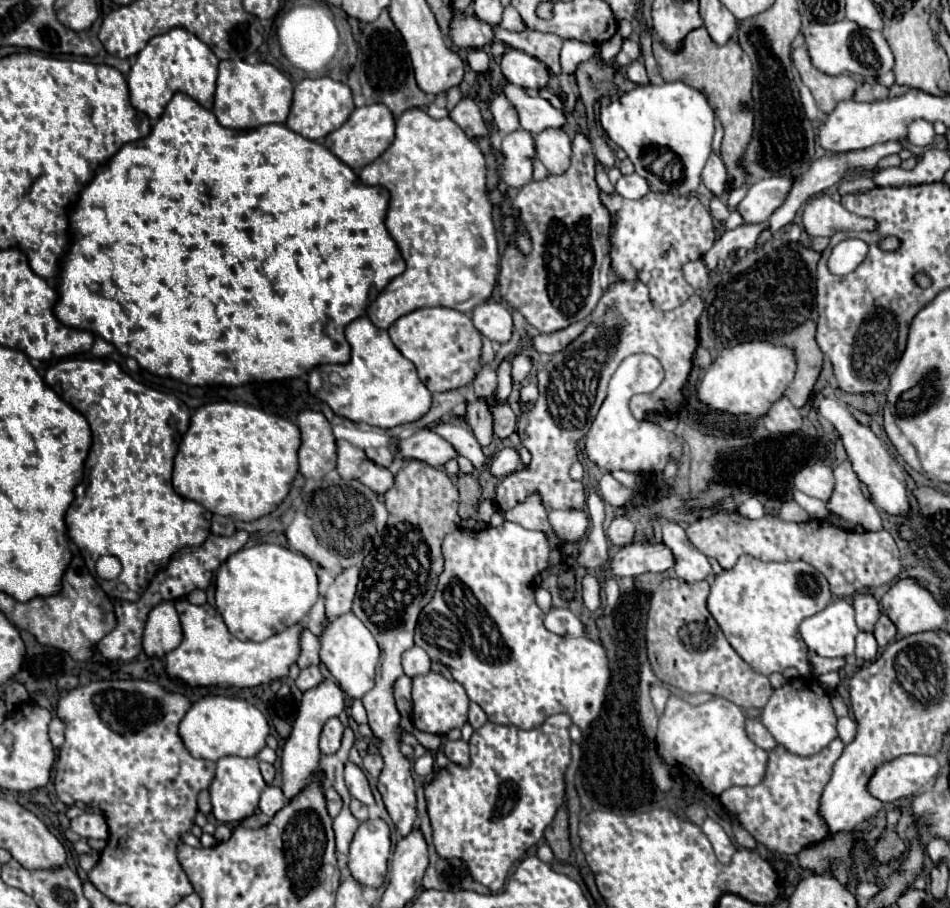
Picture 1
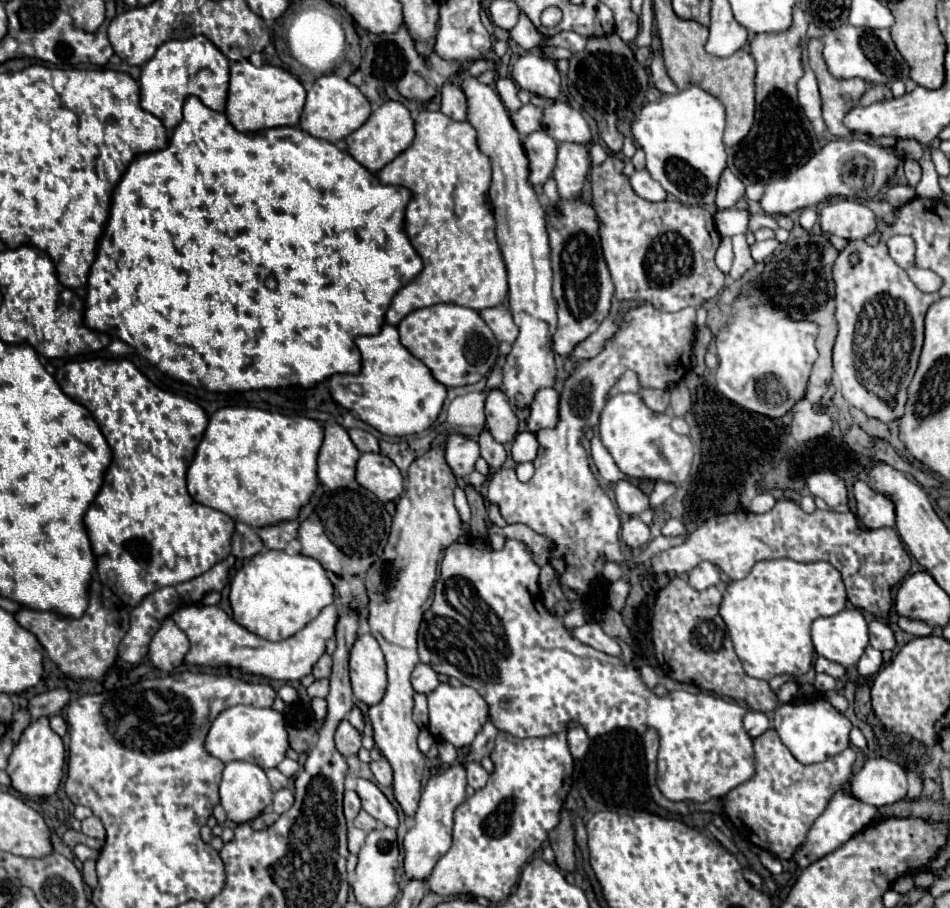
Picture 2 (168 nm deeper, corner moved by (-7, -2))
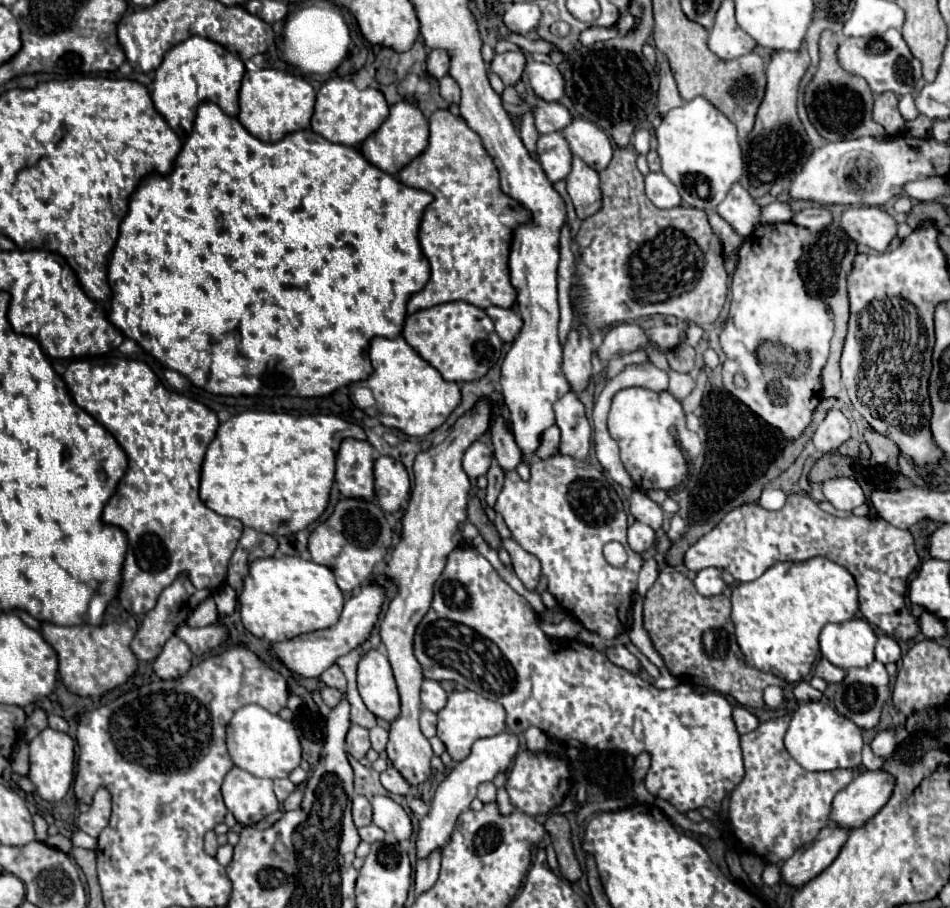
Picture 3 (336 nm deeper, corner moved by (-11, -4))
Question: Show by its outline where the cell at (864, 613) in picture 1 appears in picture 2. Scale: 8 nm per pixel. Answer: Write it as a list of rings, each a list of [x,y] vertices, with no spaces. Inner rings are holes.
[[[870,621],[870,645],[878,651],[892,651],[896,647],[896,641],[894,641],[894,633],[892,629],[884,623],[884,621]]]

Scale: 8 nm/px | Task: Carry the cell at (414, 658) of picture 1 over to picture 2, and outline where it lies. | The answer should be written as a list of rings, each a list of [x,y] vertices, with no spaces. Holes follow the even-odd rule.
[[[418,663],[414,673],[412,673],[412,687],[416,693],[432,693],[432,689],[436,689],[440,685],[438,675],[434,673],[434,669],[426,663]]]

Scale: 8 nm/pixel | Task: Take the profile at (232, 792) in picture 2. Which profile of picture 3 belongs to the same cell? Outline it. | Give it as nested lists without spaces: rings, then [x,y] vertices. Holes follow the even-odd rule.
[[[232,767],[228,771],[228,775],[224,777],[224,783],[222,783],[222,795],[224,795],[224,803],[228,807],[228,811],[236,817],[236,821],[240,825],[256,825],[260,819],[264,819],[266,815],[278,811],[278,799],[274,795],[274,789],[272,789],[272,779],[262,779],[262,777],[256,777],[240,767]]]

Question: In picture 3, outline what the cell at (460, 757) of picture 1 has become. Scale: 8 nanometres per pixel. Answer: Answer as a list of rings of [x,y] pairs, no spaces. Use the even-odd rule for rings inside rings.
[[[480,783],[480,787],[478,787],[478,799],[482,801],[482,803],[490,803],[490,801],[494,801],[496,799],[496,787],[494,787],[494,783]]]

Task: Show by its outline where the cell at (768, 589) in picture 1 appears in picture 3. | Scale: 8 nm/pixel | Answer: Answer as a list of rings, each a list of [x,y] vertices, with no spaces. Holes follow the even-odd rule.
[[[826,557],[776,563],[762,577],[738,583],[732,591],[732,623],[746,663],[788,683],[802,681],[820,657],[820,629],[826,623],[844,623],[856,611],[858,591],[854,577]]]

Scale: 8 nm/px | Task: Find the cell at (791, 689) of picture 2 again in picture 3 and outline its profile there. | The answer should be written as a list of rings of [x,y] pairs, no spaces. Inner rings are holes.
[[[800,681],[796,687],[794,687],[794,695],[799,702],[821,700],[823,693],[810,687],[810,683],[807,681]]]

